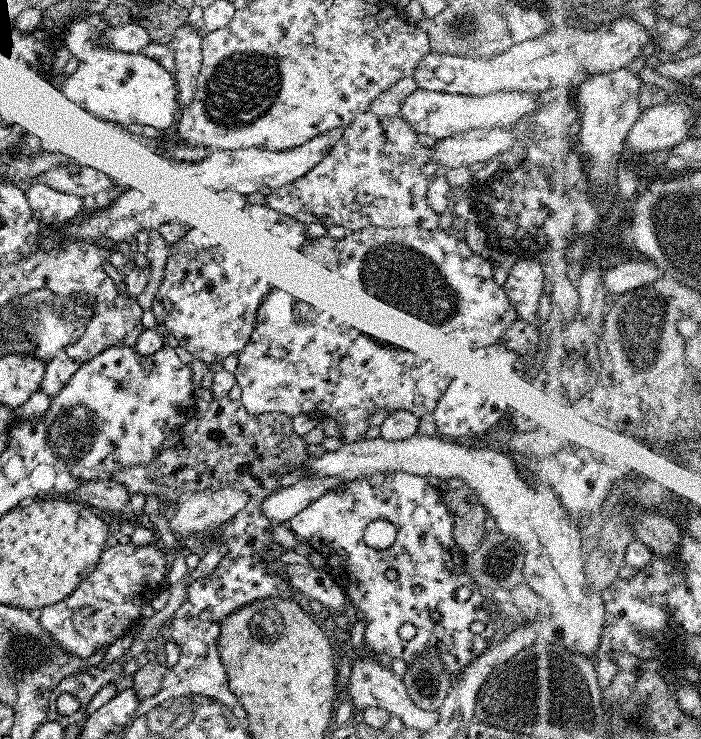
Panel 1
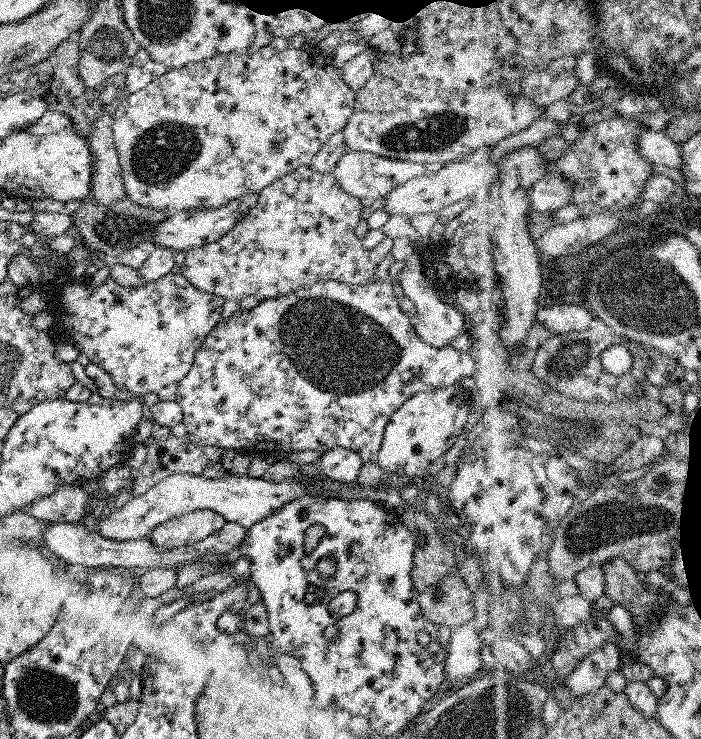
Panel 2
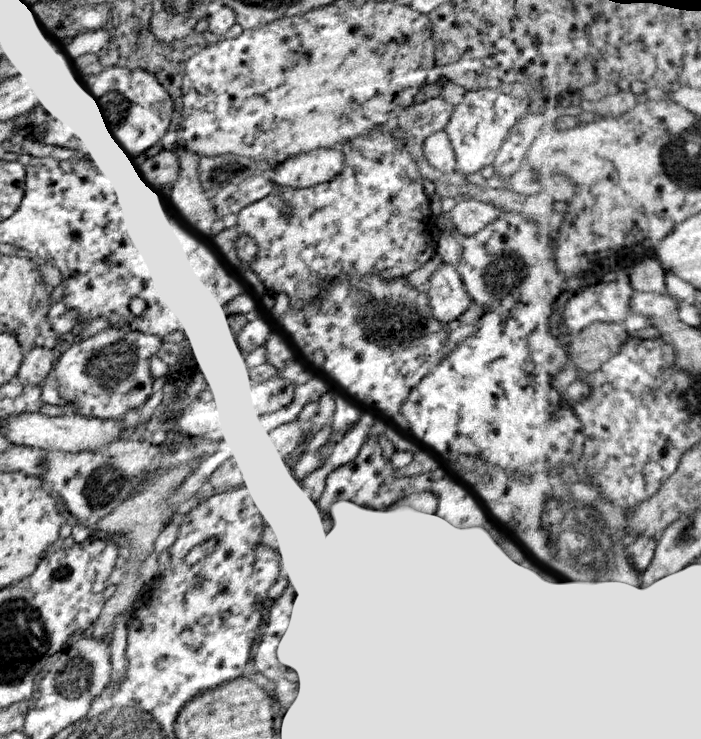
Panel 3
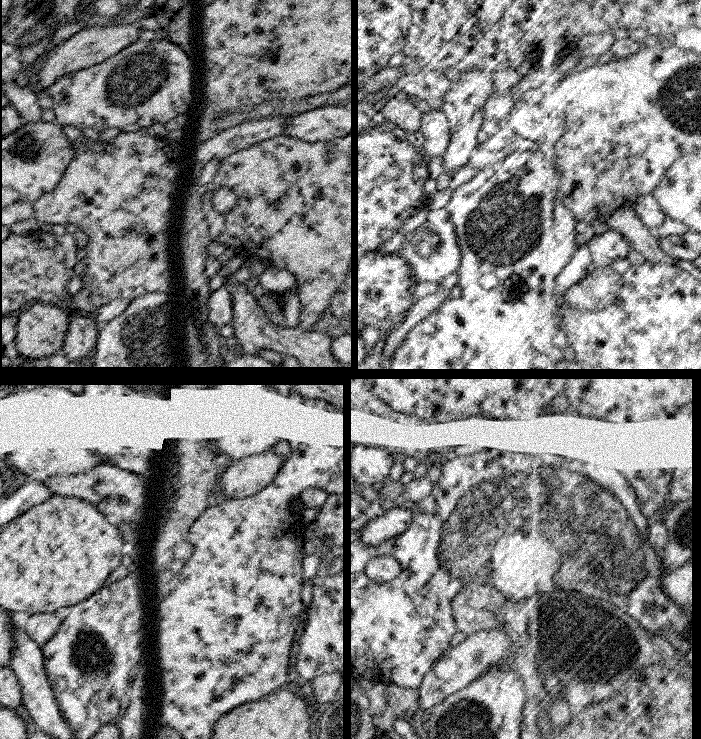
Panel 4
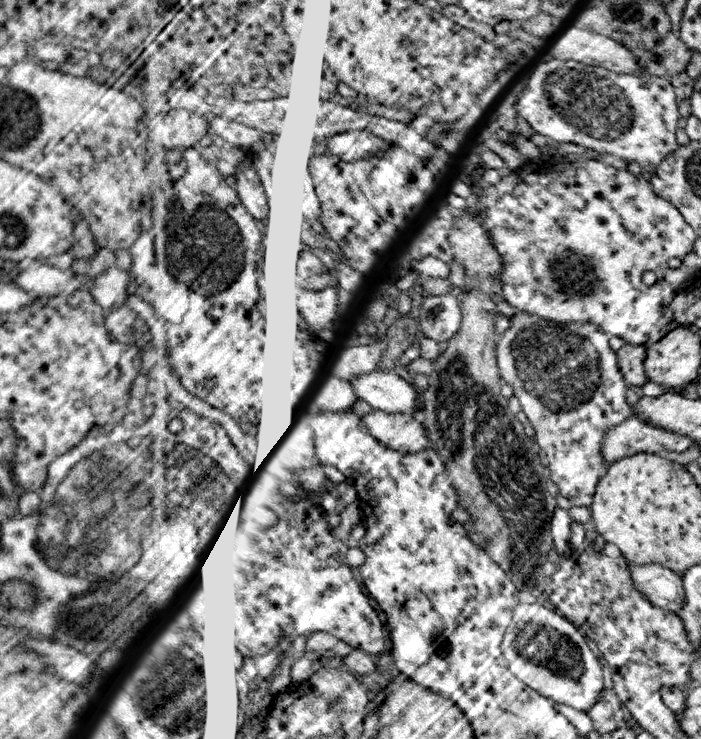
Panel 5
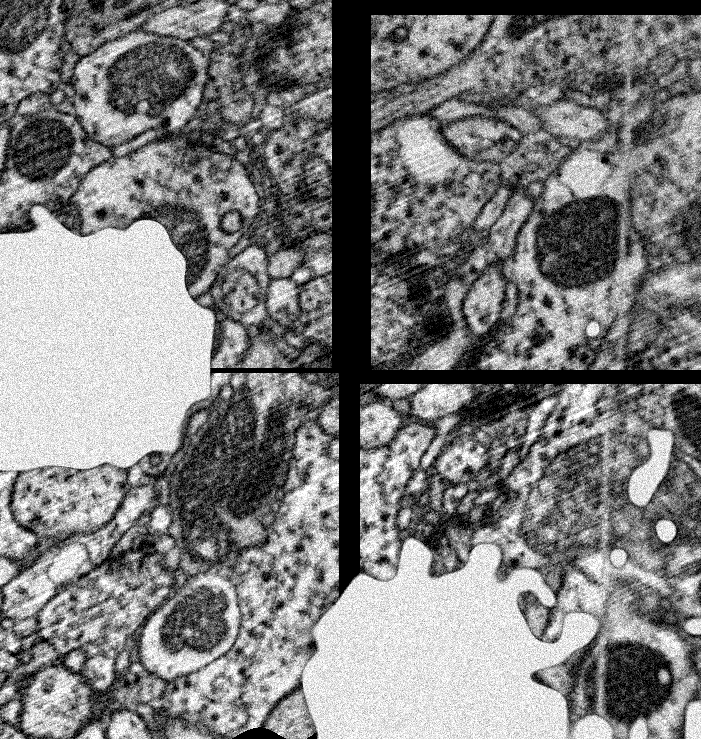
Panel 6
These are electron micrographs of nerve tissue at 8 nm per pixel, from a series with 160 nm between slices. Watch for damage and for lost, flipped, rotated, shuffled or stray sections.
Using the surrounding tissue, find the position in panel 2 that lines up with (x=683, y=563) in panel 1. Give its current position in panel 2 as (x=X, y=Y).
(x=635, y=589)

